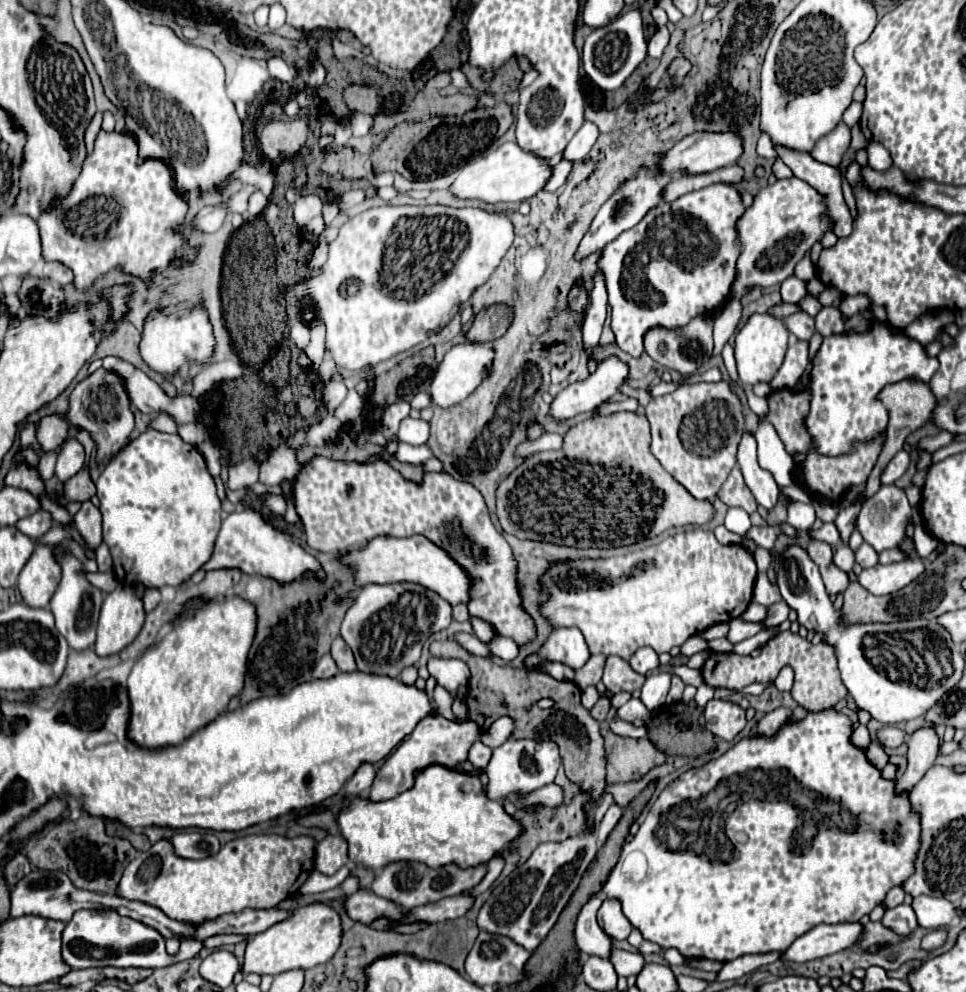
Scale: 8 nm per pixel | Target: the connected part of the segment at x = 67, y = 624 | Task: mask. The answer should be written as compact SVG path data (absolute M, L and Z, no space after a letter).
M66 550L66 554L58 554L58 556L60 556L60 564L62 564L62 580L50 600L50 610L54 614L58 632L62 632L62 636L68 640L72 650L80 652L80 650L86 650L88 646L92 646L96 640L96 624L98 624L100 606L102 606L102 592L80 574L82 564L68 550Z

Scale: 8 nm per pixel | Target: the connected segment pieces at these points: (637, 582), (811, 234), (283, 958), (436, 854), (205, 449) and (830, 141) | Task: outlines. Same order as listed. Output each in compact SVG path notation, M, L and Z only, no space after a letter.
M694 528L668 536L660 544L622 556L552 562L538 580L542 594L548 594L548 600L542 602L538 610L552 628L580 628L592 654L616 654L630 660L630 656L642 646L654 648L656 654L670 652L672 646L682 646L690 636L700 634L714 624L742 616L752 600L754 580L756 562L748 548L742 544L724 546L712 532Z
M798 178L776 180L776 184L758 190L752 206L748 206L746 212L738 218L738 240L742 240L742 256L738 256L738 272L734 278L734 292L730 292L730 298L738 300L744 294L748 294L752 288L776 286L788 276L792 276L796 262L806 254L806 250L812 248L816 240L822 240L828 228L832 228L832 222L824 214L822 196L804 180Z
M314 902L306 906L298 906L292 910L292 914L270 926L266 932L260 932L258 936L252 936L246 946L244 956L244 974L256 972L256 974L280 974L294 968L314 968L318 964L324 964L330 960L342 940L342 922L338 910L334 910L328 902Z
M432 764L420 770L414 776L414 786L390 800L372 802L368 798L356 796L348 804L348 808L342 808L338 812L336 822L344 840L348 842L348 858L354 864L360 864L368 870L380 870L386 864L392 864L398 860L422 862L430 868L438 868L438 866L454 862L462 868L468 868L468 866L488 862L496 852L506 854L508 842L512 842L522 832L520 824L504 812L502 802L490 800L486 796L484 786L480 784L480 778L476 774L456 772L440 764Z
M208 440L208 442L200 444L200 446L198 446L198 450L200 450L200 452L202 452L202 456L206 458L206 464L208 464L210 474L212 474L212 476L220 476L222 466L220 466L220 462L218 462L218 458L220 458L218 444L216 444L216 442L212 442L212 440Z
M842 122L838 124L838 128L834 128L836 134L826 134L822 136L822 140L818 140L818 144L814 144L814 148L808 152L810 156L814 156L814 160L838 167L842 161L842 156L847 152L851 142L851 129Z

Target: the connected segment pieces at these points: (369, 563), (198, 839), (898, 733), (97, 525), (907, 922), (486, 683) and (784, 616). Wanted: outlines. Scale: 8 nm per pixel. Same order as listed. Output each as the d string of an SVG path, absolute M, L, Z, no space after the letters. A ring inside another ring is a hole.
M378 536L378 538L370 540L364 550L350 552L342 560L356 572L358 586L414 582L428 590L434 590L452 606L470 602L472 580L470 580L470 576L466 576L466 570L454 558L450 558L444 548L438 548L434 542L426 540L424 536L410 536L410 538Z
M210 832L174 834L172 844L174 844L174 850L176 850L178 856L192 858L192 860L208 858L208 856L212 856L212 854L216 854L220 850L218 838L214 834L210 834Z
M886 726L884 730L878 732L878 738L880 738L880 742L882 742L884 746L888 746L888 748L898 748L898 746L904 744L906 732L900 730L900 728L896 728L896 726Z
M88 500L82 502L82 508L74 516L74 526L84 538L84 544L92 550L96 550L102 542L102 514L100 510Z
M900 904L896 908L888 908L884 918L882 918L882 924L886 928L892 928L898 934L910 934L918 926L916 914L914 914L912 906L908 906L908 904Z
M454 640L432 642L430 652L434 658L458 658L468 664L470 676L470 692L466 696L468 704L468 718L472 718L482 730L488 730L492 720L500 716L512 716L516 720L514 738L534 738L534 740L552 740L560 748L562 764L566 776L582 786L584 792L590 792L594 798L602 794L606 788L606 758L604 758L604 740L600 736L598 722L590 716L590 712L580 704L582 690L574 682L554 680L544 672L526 674L526 670L502 668L490 662L488 658L468 654L462 646ZM500 690L500 692L496 692ZM540 698L552 698L556 704L550 710L542 710L536 706Z
M783 600L769 606L768 616L766 617L764 624L768 627L781 624L788 619L790 610L789 606Z

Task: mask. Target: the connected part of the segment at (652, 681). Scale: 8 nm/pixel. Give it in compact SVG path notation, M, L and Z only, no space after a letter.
M660 672L660 674L652 674L646 678L644 686L642 686L642 696L640 700L644 702L644 706L654 712L658 708L664 706L666 702L666 694L670 690L670 674L668 672Z

